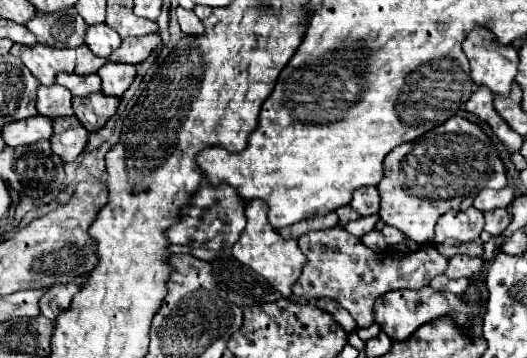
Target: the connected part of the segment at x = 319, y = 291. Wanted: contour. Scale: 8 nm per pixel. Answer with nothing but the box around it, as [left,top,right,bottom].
[293,226,449,328]

